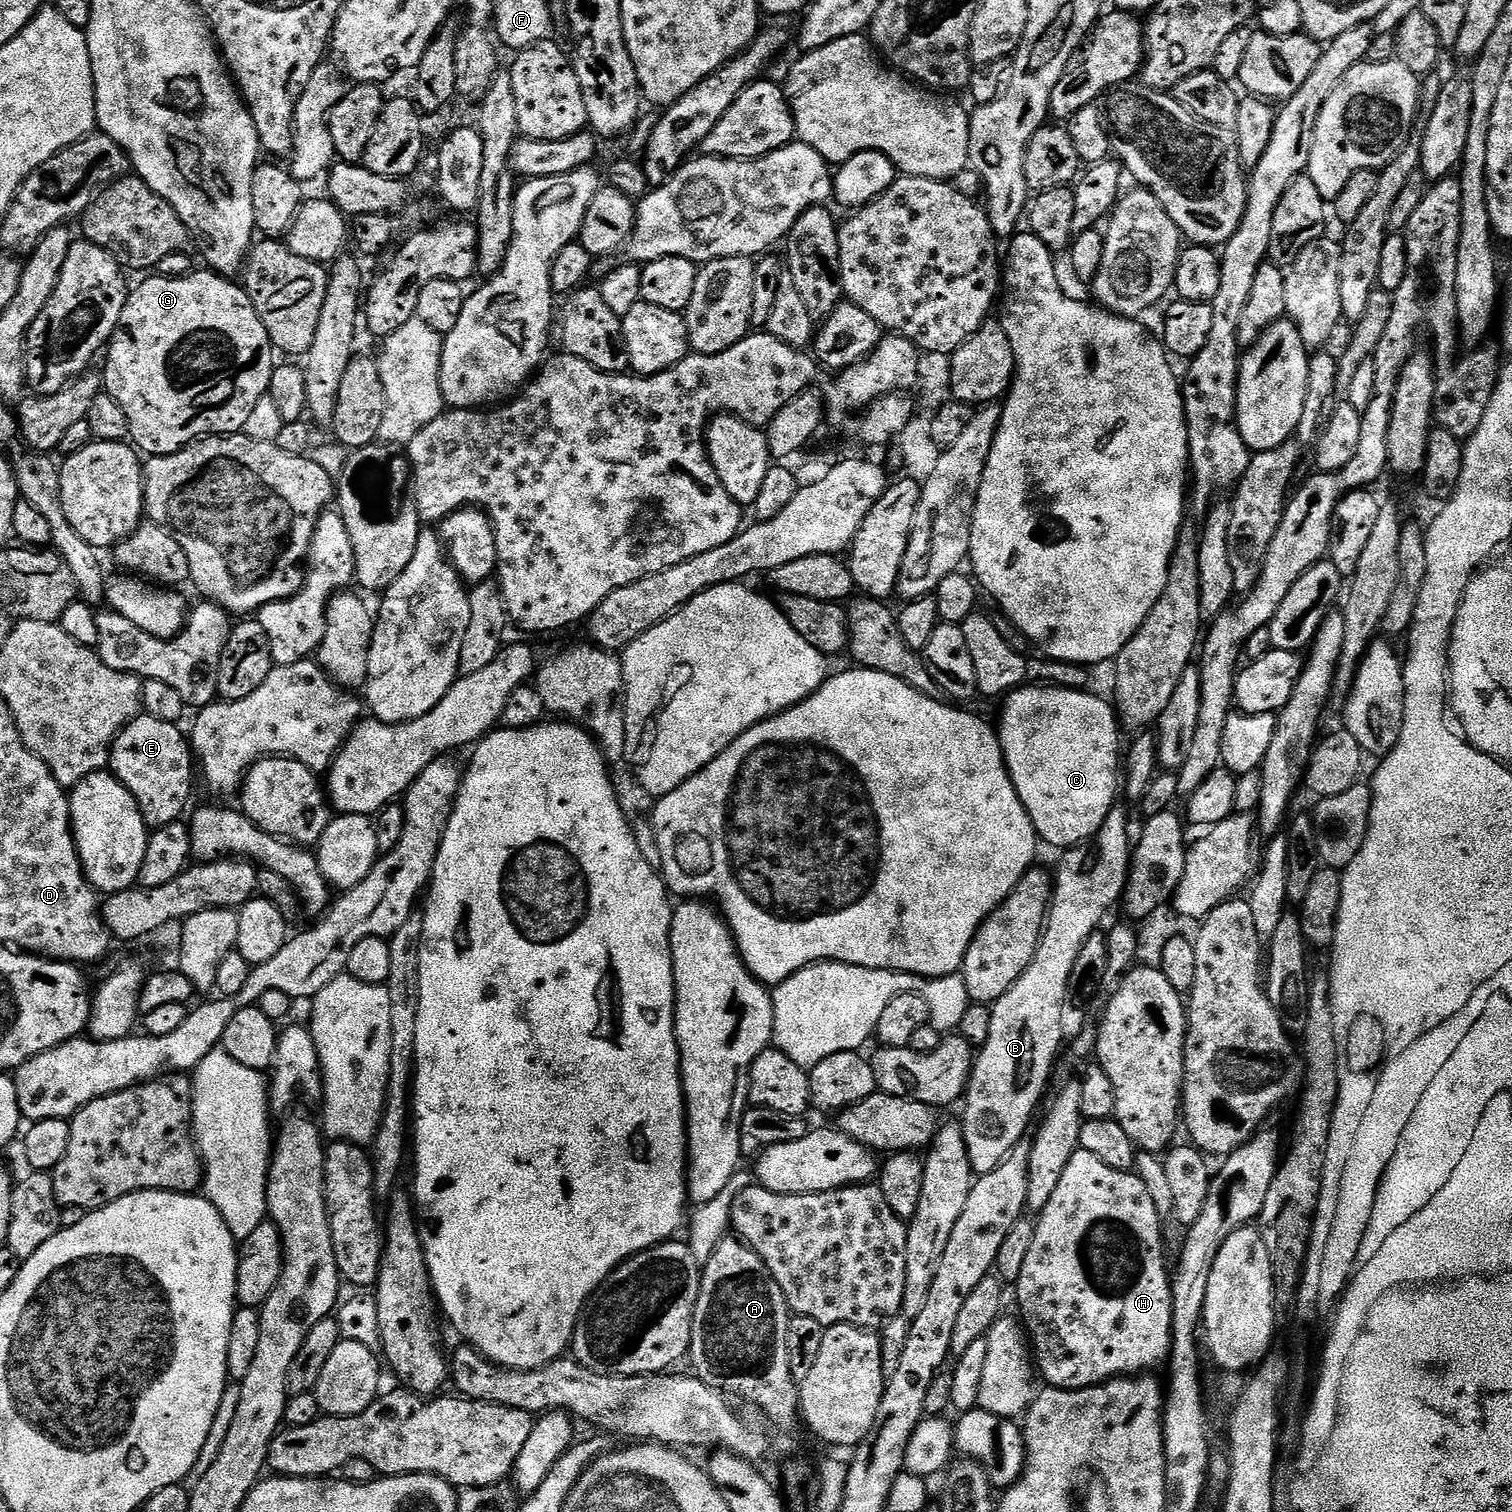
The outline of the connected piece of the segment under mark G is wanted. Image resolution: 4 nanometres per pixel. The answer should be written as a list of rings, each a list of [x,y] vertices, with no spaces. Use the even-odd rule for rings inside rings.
[[[193,270],[189,276],[179,276],[178,278],[166,278],[165,276],[159,274],[152,274],[149,280],[144,280],[140,285],[133,287],[128,293],[128,301],[126,306],[122,310],[122,318],[120,319],[120,324],[116,327],[116,333],[113,334],[110,343],[106,348],[106,357],[108,356],[108,361],[105,362],[104,368],[102,367],[102,388],[103,391],[110,394],[110,398],[114,398],[114,402],[118,402],[118,406],[122,406],[122,410],[126,414],[126,422],[130,422],[130,440],[133,445],[145,457],[149,456],[169,456],[175,452],[181,452],[188,444],[193,444],[194,441],[201,438],[223,438],[225,436],[230,436],[239,433],[246,426],[246,418],[250,418],[250,414],[254,411],[254,405],[258,403],[258,398],[268,395],[268,387],[270,382],[274,378],[274,373],[272,372],[276,368],[276,359],[278,359],[277,353],[272,347],[272,339],[270,334],[266,330],[266,326],[262,326],[262,318],[258,318],[258,310],[254,310],[252,305],[252,300],[248,296],[247,292],[244,291],[243,287],[235,279],[221,276],[219,272],[213,272],[211,270]]]

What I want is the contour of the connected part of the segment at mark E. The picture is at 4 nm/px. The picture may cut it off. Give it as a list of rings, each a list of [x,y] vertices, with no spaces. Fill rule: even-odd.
[[[141,714],[131,720],[112,743],[110,771],[119,778],[122,786],[134,794],[149,829],[155,830],[181,819],[184,807],[192,796],[194,753],[187,735],[170,722]]]

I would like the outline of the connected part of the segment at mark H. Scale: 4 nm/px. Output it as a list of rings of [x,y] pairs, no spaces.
[[[1077,1150],[1074,1158],[1070,1158],[1070,1162],[1066,1164],[1066,1171],[1062,1173],[1062,1179],[1058,1181],[1058,1186],[1054,1190],[1054,1195],[1050,1197],[1050,1202],[1046,1202],[1043,1212],[1039,1213],[1036,1220],[1036,1233],[1034,1234],[1034,1246],[1030,1246],[1030,1255],[1026,1257],[1026,1263],[1022,1265],[1022,1274],[1014,1281],[1016,1288],[1016,1300],[1020,1303],[1019,1315],[1022,1317],[1022,1323],[1026,1329],[1027,1335],[1030,1337],[1030,1348],[1034,1353],[1035,1367],[1038,1369],[1039,1375],[1044,1375],[1044,1384],[1054,1388],[1092,1388],[1096,1384],[1102,1384],[1105,1380],[1115,1380],[1129,1374],[1144,1374],[1155,1364],[1163,1365],[1167,1361],[1169,1352],[1172,1351],[1172,1277],[1170,1275],[1170,1262],[1164,1257],[1164,1232],[1160,1229],[1162,1217],[1160,1211],[1154,1206],[1154,1198],[1150,1198],[1150,1190],[1146,1190],[1146,1182],[1142,1182],[1135,1171],[1123,1172],[1122,1170],[1114,1170],[1114,1166],[1106,1166],[1106,1162],[1101,1162],[1098,1158],[1094,1158],[1094,1154],[1089,1152],[1081,1152]]]

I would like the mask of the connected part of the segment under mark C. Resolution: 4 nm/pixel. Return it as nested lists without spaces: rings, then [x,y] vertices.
[[[1021,686],[1008,693],[1003,701],[1004,713],[998,723],[1000,745],[1014,790],[1018,790],[1022,806],[1026,806],[1026,814],[1030,814],[1037,837],[1059,850],[1089,843],[1106,822],[1110,810],[1117,807],[1116,791],[1122,788],[1122,724],[1117,709],[1109,701],[1108,705],[1102,697],[1090,693],[1069,688]]]

